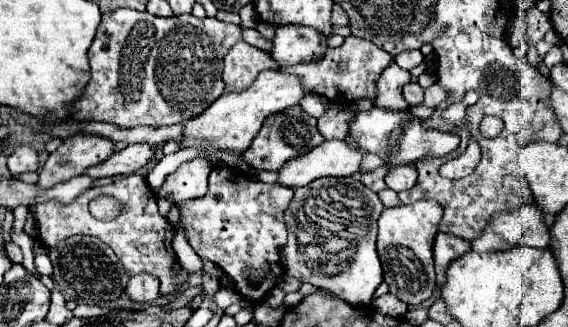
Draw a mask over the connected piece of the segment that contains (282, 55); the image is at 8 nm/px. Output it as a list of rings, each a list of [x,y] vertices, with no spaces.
[[[280,26],[274,36],[272,58],[280,66],[320,60],[328,50],[328,36],[306,26]]]

